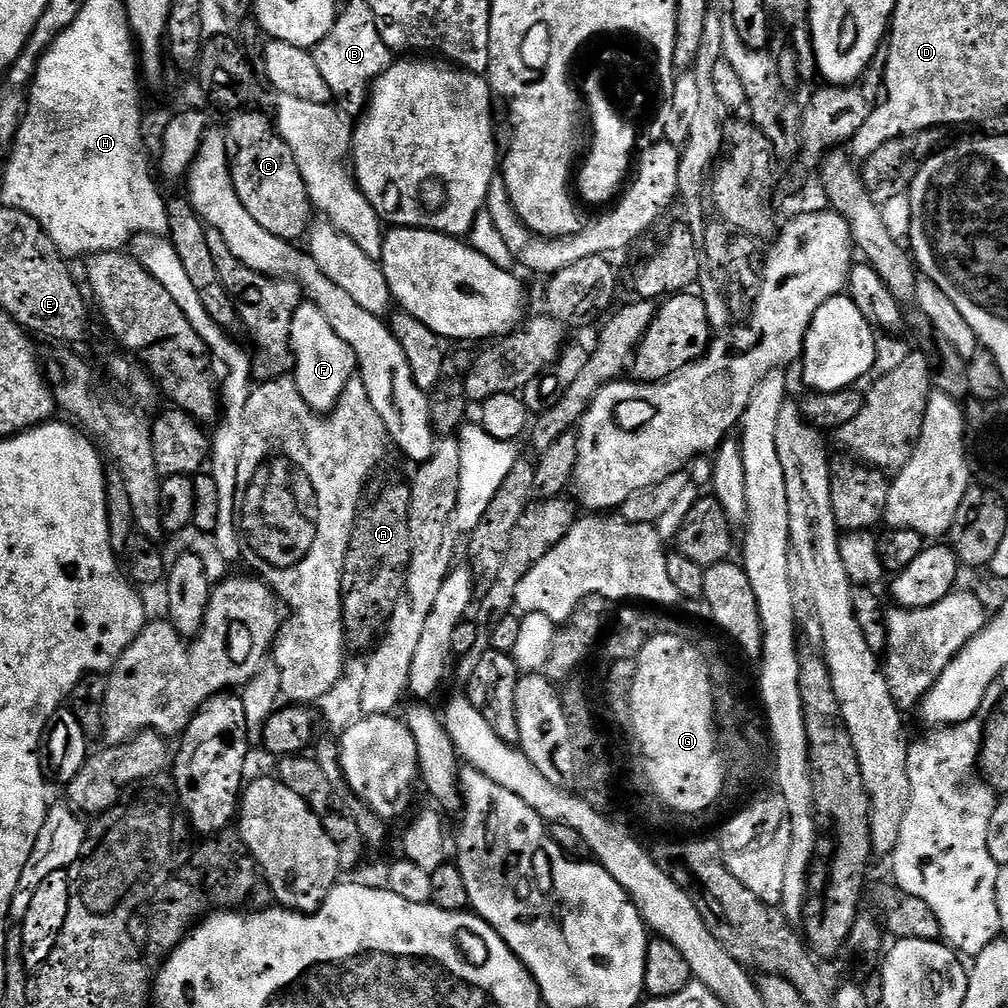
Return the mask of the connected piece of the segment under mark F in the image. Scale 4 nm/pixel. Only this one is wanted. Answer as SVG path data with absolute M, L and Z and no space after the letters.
M311 302L301 303L300 309L294 314L292 323L292 354L294 357L294 379L298 386L298 394L317 414L328 414L339 402L343 388L357 375L354 350L334 334L330 322L326 322L326 314L318 310Z

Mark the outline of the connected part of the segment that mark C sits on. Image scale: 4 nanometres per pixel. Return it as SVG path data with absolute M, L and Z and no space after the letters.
M236 110L231 113L226 127L226 139L232 166L232 181L238 198L249 211L250 216L264 230L274 237L282 238L288 243L301 241L314 218L314 209L309 198L308 189L304 187L304 179L298 170L298 162L294 162L294 154L290 154L290 146L276 133L276 125L260 112Z

